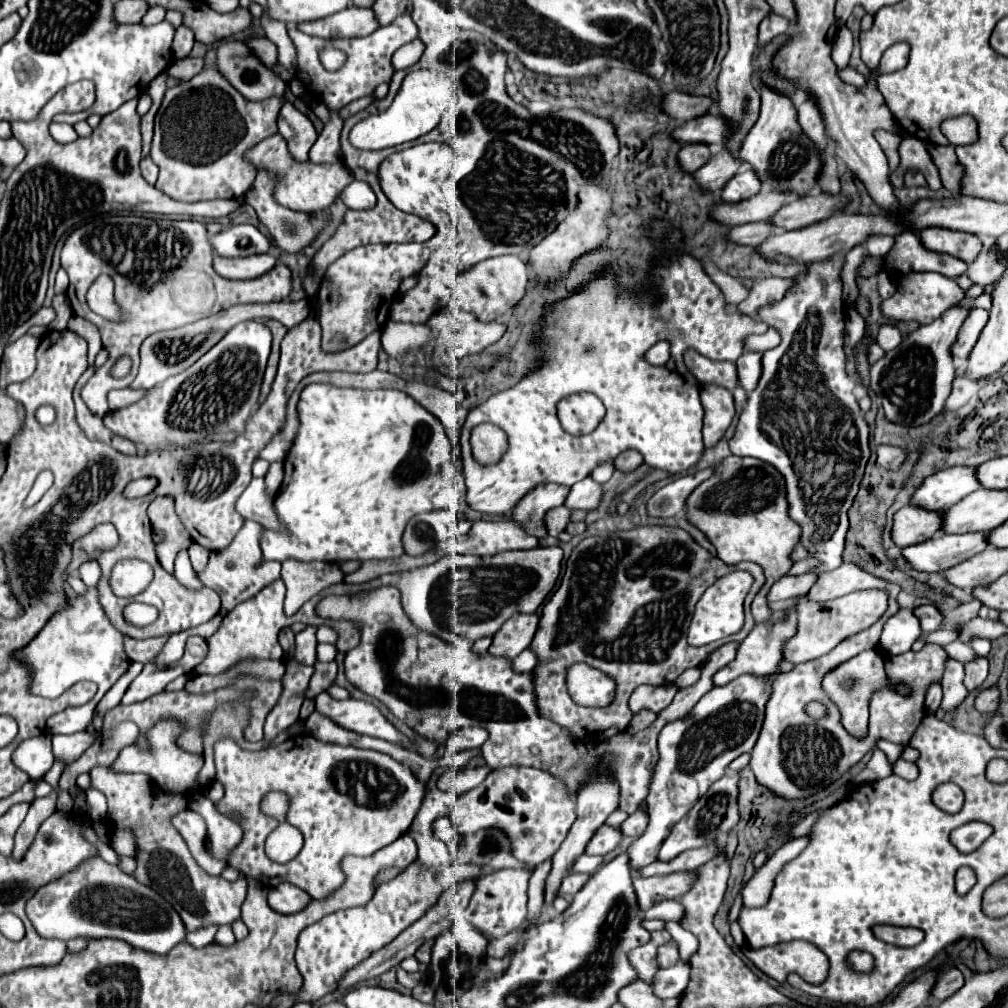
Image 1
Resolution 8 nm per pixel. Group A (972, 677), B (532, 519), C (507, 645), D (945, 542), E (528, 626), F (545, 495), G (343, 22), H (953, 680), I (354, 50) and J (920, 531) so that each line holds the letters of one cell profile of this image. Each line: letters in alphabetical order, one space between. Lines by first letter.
A
B F
C E
D
G
H
I
J

